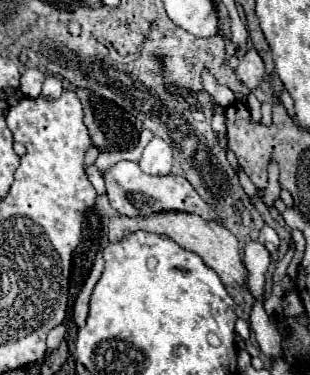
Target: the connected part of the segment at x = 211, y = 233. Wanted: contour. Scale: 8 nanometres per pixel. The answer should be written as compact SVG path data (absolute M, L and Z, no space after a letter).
M156 213L154 217L146 217L146 219L138 219L138 217L132 219L132 217L120 215L110 221L108 239L110 239L110 243L118 243L118 241L122 241L122 237L128 237L136 231L148 231L148 233L156 233L156 235L172 239L182 249L192 251L198 257L202 257L202 261L220 275L220 279L226 287L234 287L234 289L246 287L248 271L246 271L242 257L240 257L238 239L224 225L218 225L216 221L204 221L202 217L192 215L192 213Z

